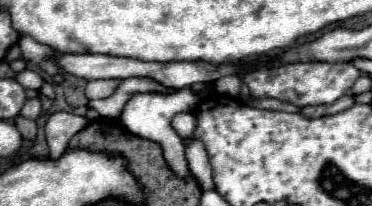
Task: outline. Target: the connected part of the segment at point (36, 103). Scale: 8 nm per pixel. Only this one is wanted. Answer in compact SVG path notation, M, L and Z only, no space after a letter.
M36 97L36 99L28 99L26 103L24 103L24 107L22 107L22 111L20 111L20 115L22 117L28 117L28 119L36 119L38 115L40 115L40 99Z

